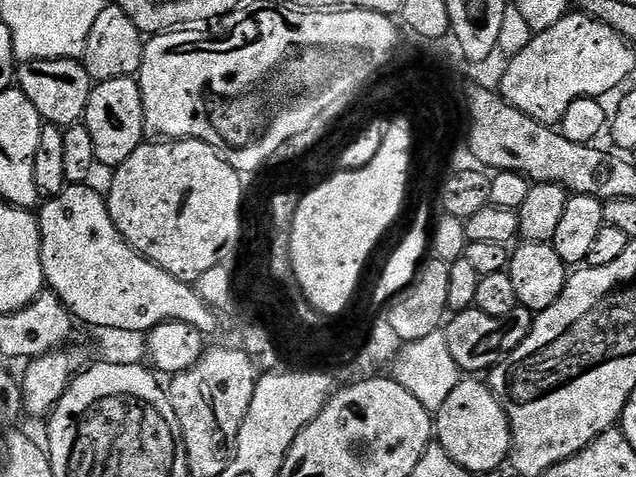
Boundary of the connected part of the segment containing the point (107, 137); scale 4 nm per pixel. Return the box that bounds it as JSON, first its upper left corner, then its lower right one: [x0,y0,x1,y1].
[82,77,146,167]

